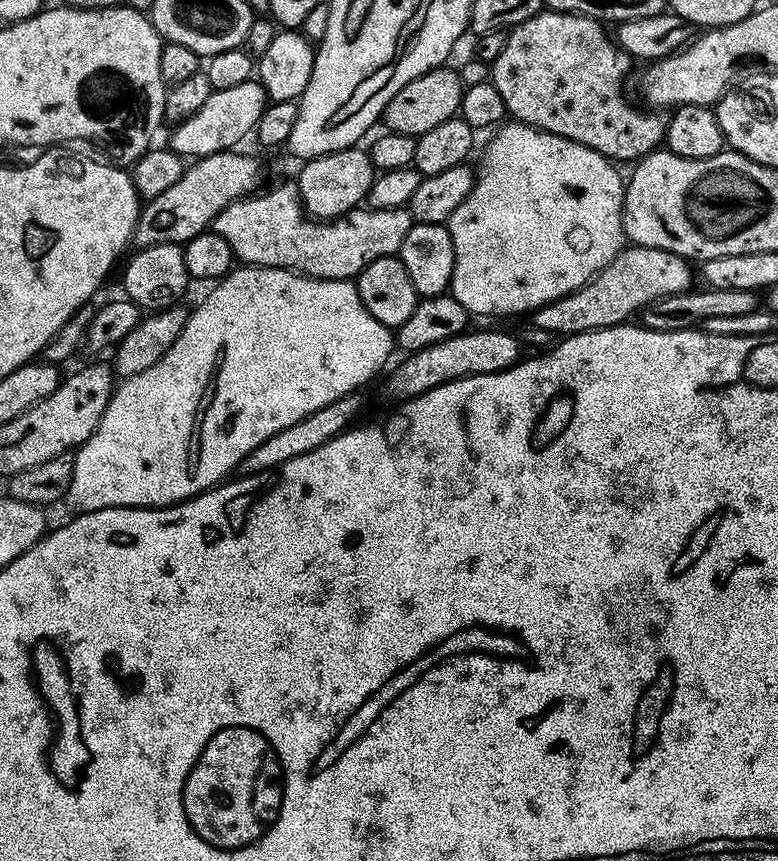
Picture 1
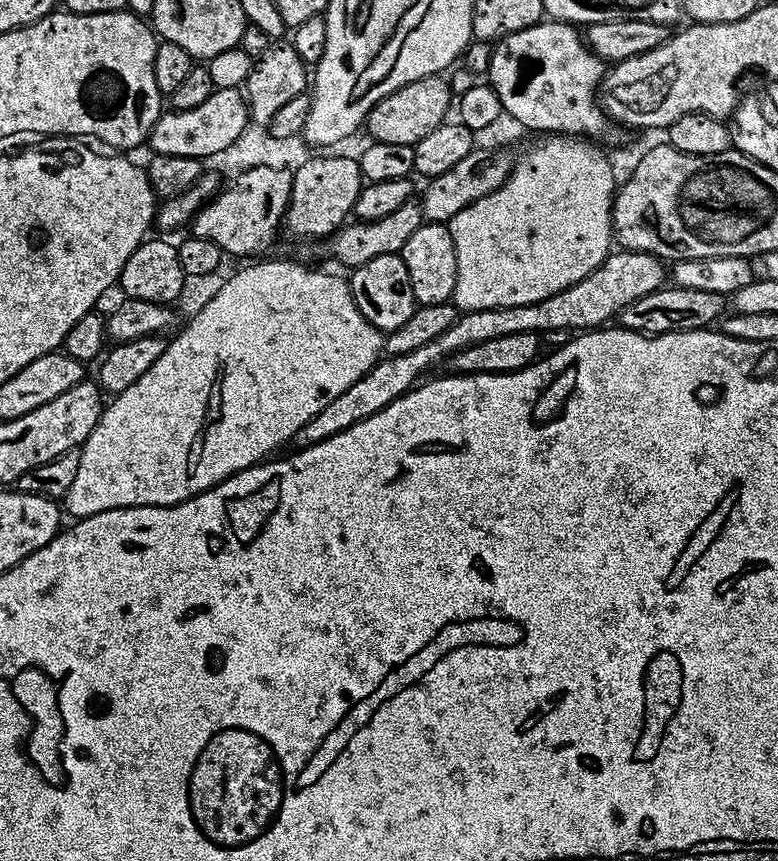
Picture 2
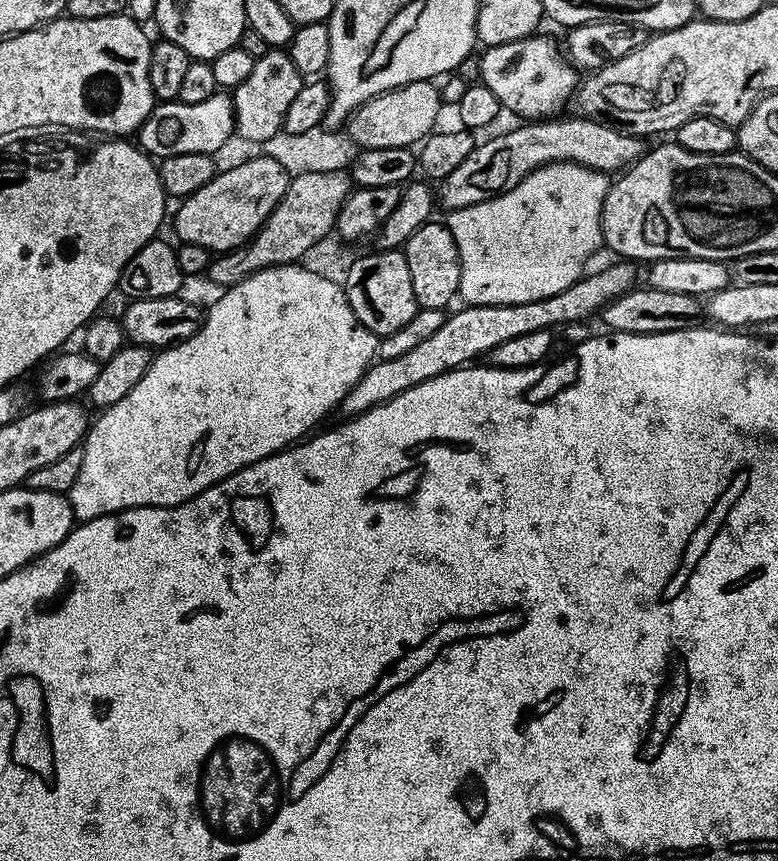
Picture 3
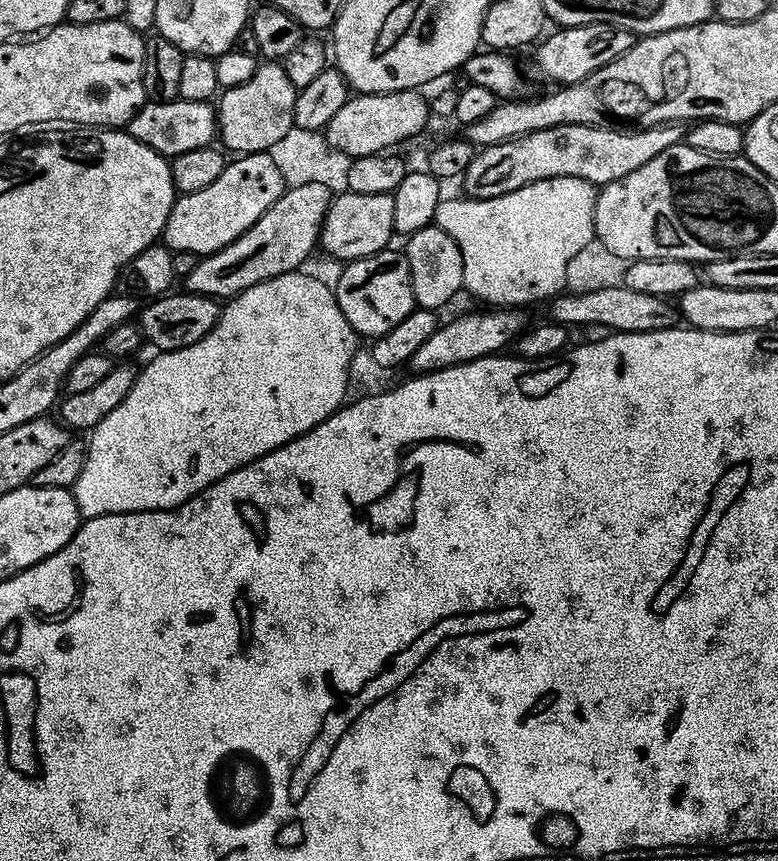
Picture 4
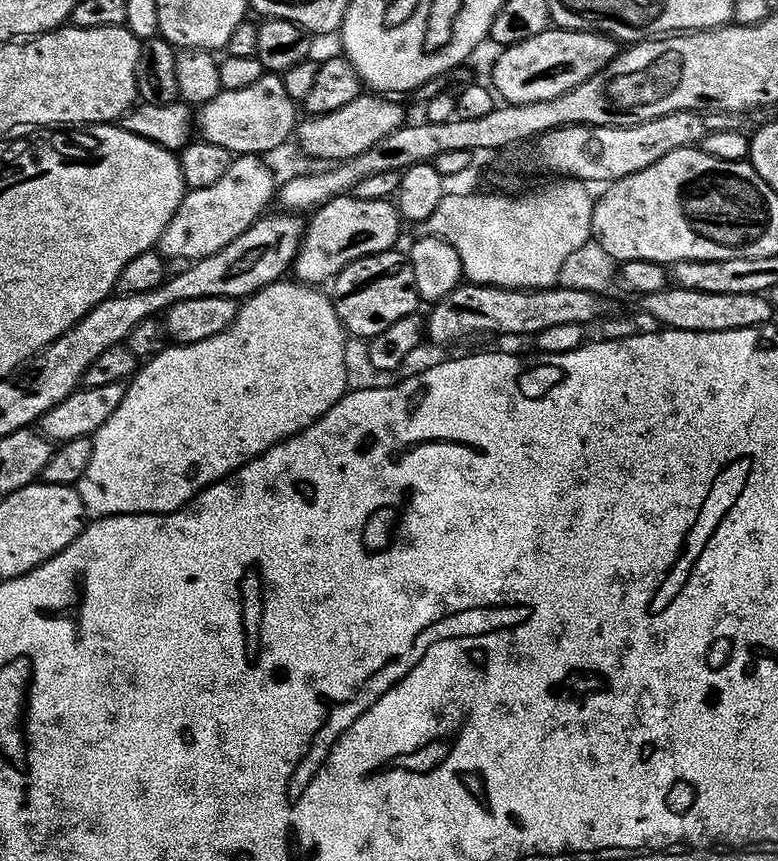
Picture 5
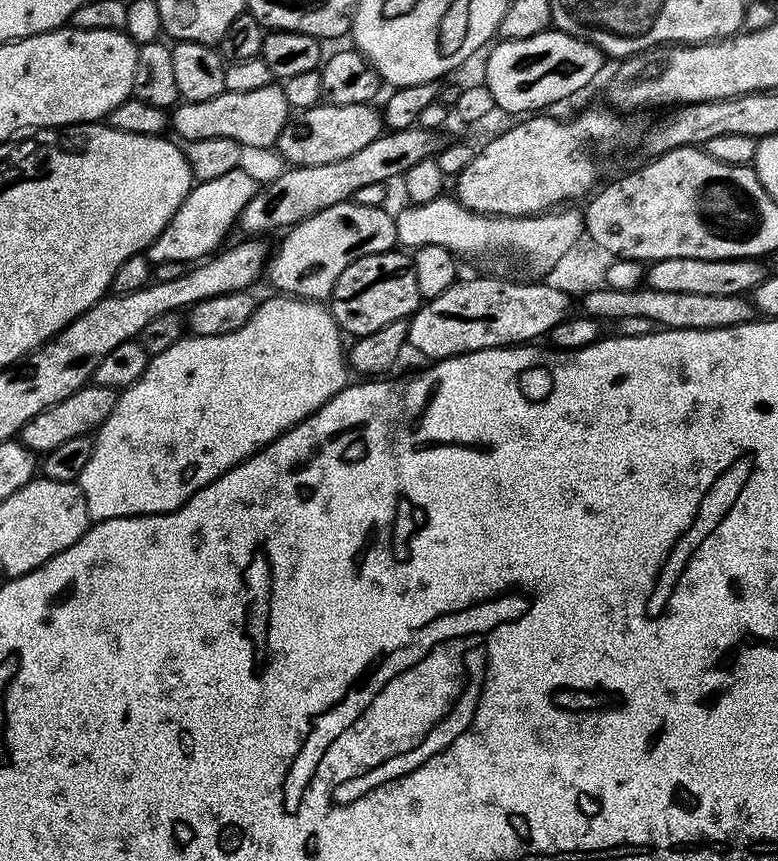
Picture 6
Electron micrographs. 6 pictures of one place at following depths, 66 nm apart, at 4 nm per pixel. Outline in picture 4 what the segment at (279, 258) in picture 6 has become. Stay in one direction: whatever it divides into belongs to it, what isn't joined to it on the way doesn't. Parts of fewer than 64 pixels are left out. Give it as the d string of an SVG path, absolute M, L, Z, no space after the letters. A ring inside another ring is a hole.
M341 191L333 195L332 204L320 227L321 249L325 248L332 256L337 256L340 262L360 260L375 252L383 252L394 237L396 226L396 197L391 192L386 194L354 194Z

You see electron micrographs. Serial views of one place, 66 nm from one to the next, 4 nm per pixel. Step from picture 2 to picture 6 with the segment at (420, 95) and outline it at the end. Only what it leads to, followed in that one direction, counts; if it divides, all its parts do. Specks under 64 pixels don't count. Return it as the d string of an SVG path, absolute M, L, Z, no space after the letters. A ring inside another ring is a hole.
M321 102L297 111L277 138L275 147L281 159L297 168L322 166L326 162L338 162L338 158L350 158L350 154L370 146L374 138L382 135L382 116L374 109L372 104L334 106Z

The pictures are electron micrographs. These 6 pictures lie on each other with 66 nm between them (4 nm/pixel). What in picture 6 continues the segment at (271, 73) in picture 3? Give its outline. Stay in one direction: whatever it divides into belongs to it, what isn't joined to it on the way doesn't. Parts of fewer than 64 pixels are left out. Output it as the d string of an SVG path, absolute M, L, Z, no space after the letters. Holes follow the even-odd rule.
M273 82L262 86L262 90L226 90L218 94L218 98L210 98L210 102L177 103L170 112L170 128L184 142L198 138L234 138L241 148L271 148L288 125L289 119L290 109L284 89L279 83Z

